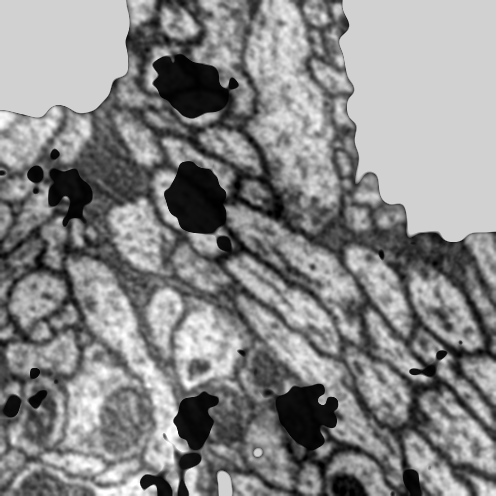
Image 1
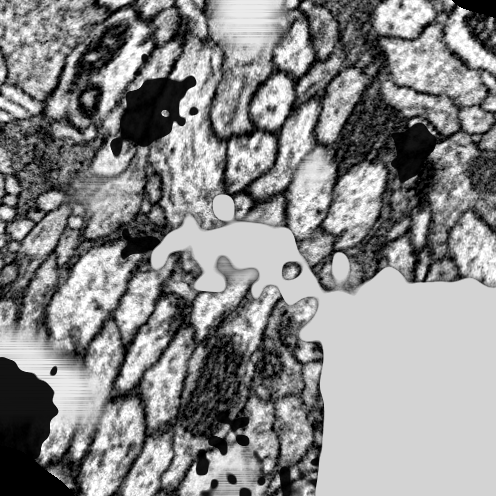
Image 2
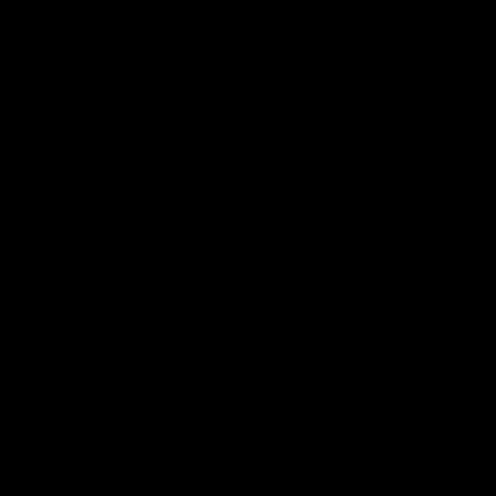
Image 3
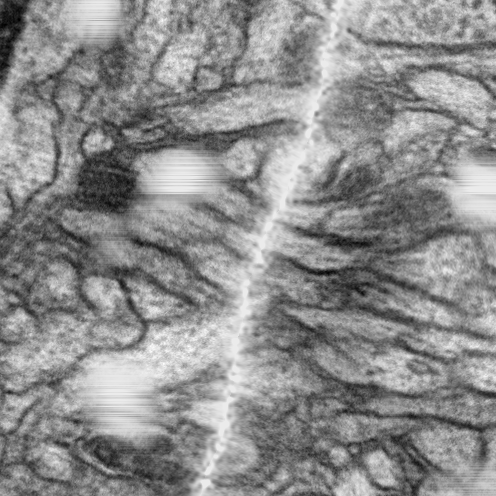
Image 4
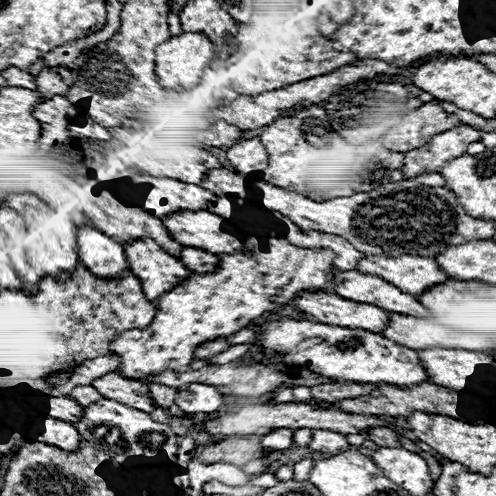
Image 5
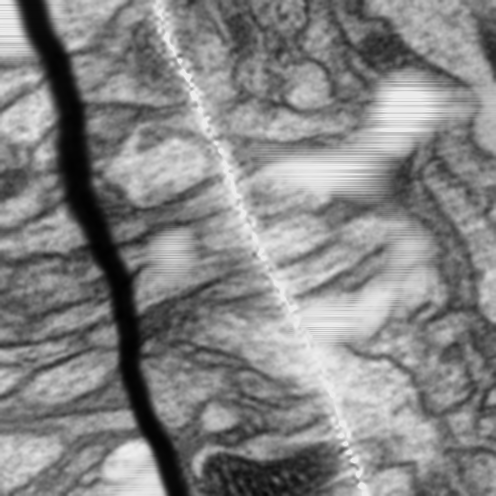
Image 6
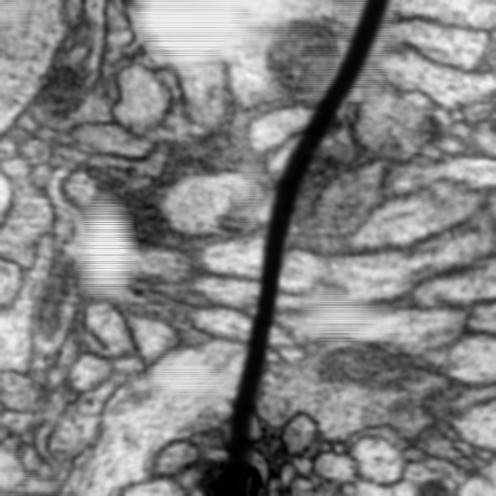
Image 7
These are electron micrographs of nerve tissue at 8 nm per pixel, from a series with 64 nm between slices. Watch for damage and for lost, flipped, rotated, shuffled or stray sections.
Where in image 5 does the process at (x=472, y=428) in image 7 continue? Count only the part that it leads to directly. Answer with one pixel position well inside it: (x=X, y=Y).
(x=479, y=446)

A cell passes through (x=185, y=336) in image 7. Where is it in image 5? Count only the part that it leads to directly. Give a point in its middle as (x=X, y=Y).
(x=76, y=323)

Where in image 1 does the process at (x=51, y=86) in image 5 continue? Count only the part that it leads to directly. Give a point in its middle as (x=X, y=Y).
(x=18, y=189)

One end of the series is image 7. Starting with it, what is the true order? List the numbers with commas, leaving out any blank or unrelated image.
7, 6, 1, 4, 2, 5

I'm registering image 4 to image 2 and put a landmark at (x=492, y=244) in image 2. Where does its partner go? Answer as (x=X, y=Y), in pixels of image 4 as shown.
(x=174, y=45)

